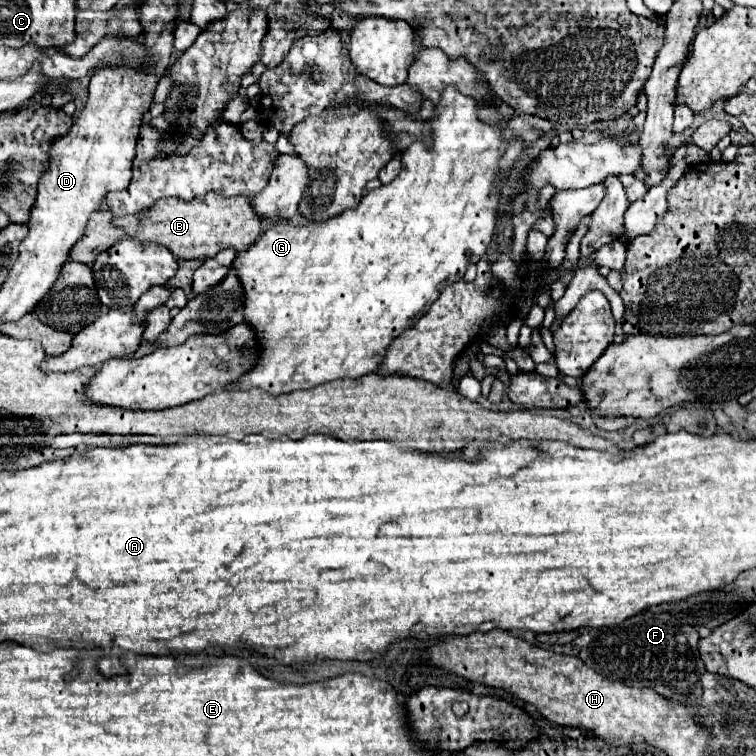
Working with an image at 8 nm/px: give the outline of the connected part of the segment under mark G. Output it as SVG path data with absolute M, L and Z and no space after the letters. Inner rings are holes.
M447 88L441 94L441 102L435 106L437 110L437 118L431 120L431 130L433 130L433 148L427 150L423 146L423 142L413 142L403 154L401 154L401 174L391 182L385 184L377 190L367 192L359 206L353 210L345 210L343 214L329 218L327 222L307 222L303 226L291 226L289 222L279 222L271 228L267 228L259 240L245 252L239 252L235 262L233 262L233 270L237 272L237 278L241 278L241 286L245 286L245 322L249 322L249 326L253 326L253 330L257 330L257 340L261 346L261 362L257 362L257 366L253 366L253 370L249 370L249 374L243 374L235 384L237 390L251 390L251 388L261 388L267 394L287 394L287 392L295 392L295 390L309 390L315 388L317 384L325 384L325 382L333 382L333 380L341 380L341 378L357 378L363 374L371 374L377 372L381 368L381 362L385 358L387 348L391 346L391 342L403 334L403 330L409 330L409 326L413 326L427 310L429 306L439 298L441 290L445 290L445 286L451 286L457 278L463 278L467 272L467 266L473 262L479 262L479 258L487 252L487 246L491 242L493 236L493 228L495 228L495 216L497 216L497 198L489 198L503 182L503 178L507 178L507 170L513 166L513 162L525 152L523 150L523 142L515 140L515 142L503 142L501 140L501 132L507 128L509 120L511 120L511 108L507 104L503 104L501 100L495 102L501 118L501 124L483 124L477 118L477 102L469 96L459 94L455 88Z

